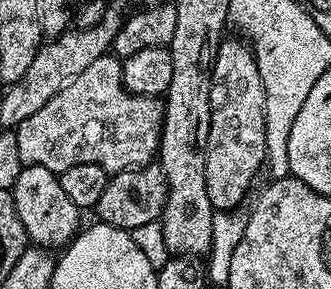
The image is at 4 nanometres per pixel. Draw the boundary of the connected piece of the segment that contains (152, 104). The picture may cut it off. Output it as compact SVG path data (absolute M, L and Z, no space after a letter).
M107 52L103 58L88 64L64 92L52 96L40 112L28 116L16 128L16 144L20 144L20 160L23 167L39 165L54 174L62 174L64 168L75 164L100 164L109 175L122 170L135 170L137 166L149 166L155 161L158 145L162 139L162 117L166 107L161 97L149 98L143 94L133 94L126 90L122 79L121 61L113 53Z

